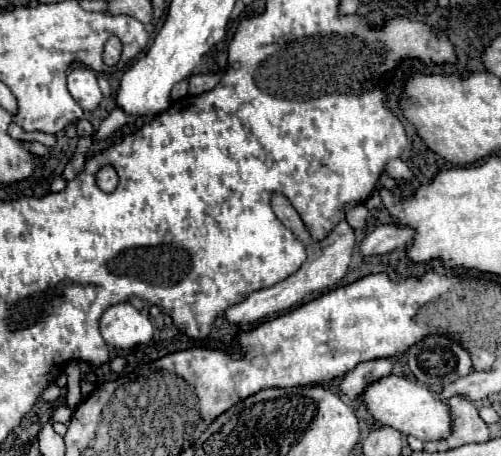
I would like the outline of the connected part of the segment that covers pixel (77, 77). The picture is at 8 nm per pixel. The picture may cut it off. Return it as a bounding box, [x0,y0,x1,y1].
[67,67,103,111]

